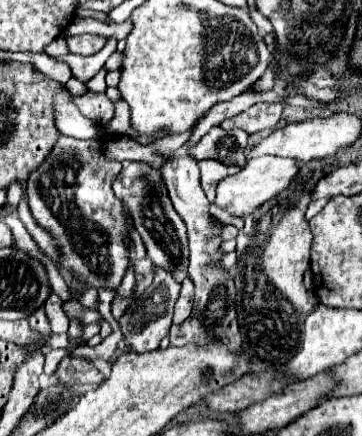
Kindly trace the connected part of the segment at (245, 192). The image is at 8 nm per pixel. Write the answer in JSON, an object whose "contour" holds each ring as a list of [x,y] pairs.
{"contour":[[[280,156],[250,158],[244,170],[240,170],[230,178],[224,178],[218,184],[214,202],[232,212],[234,216],[252,214],[258,206],[268,202],[268,198],[274,198],[276,194],[280,194],[280,190],[286,190],[288,182],[292,182],[292,178],[296,178],[298,172],[300,172],[300,162],[296,162],[294,158],[280,158]]]}

